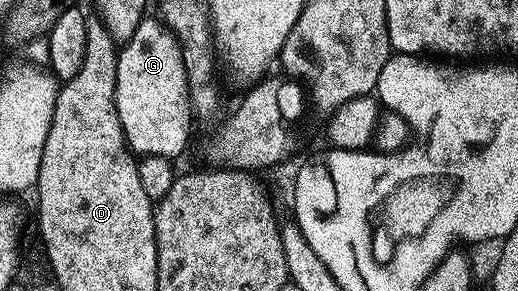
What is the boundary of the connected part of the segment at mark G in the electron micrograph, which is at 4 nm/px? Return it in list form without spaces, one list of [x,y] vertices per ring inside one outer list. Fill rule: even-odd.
[[[145,18],[134,30],[134,34],[119,49],[118,82],[116,83],[116,109],[124,139],[137,157],[167,156],[177,158],[188,144],[188,130],[192,118],[192,100],[188,97],[190,83],[183,51],[176,36],[156,18]]]

